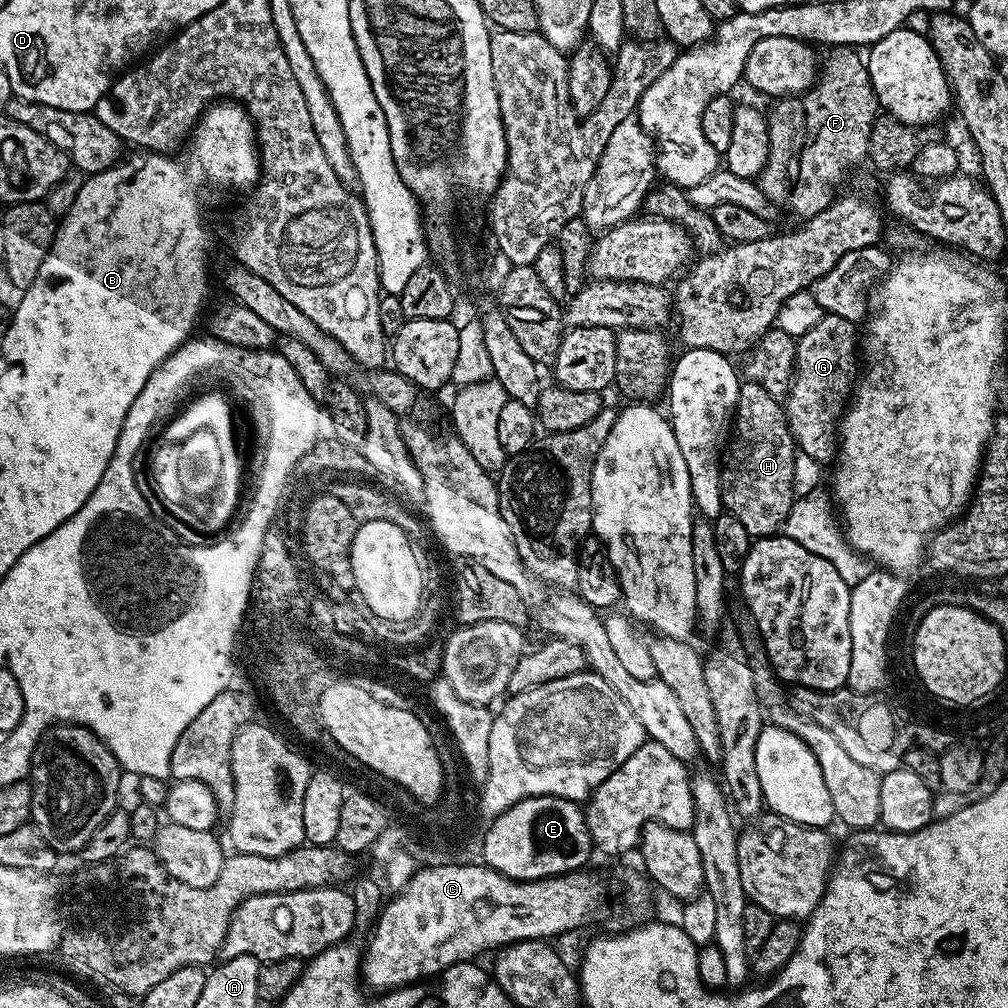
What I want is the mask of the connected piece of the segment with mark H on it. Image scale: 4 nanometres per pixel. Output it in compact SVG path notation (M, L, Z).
M741 383L730 439L720 465L720 489L723 511L738 518L752 537L771 536L783 529L794 501L797 451L783 403L762 386Z

